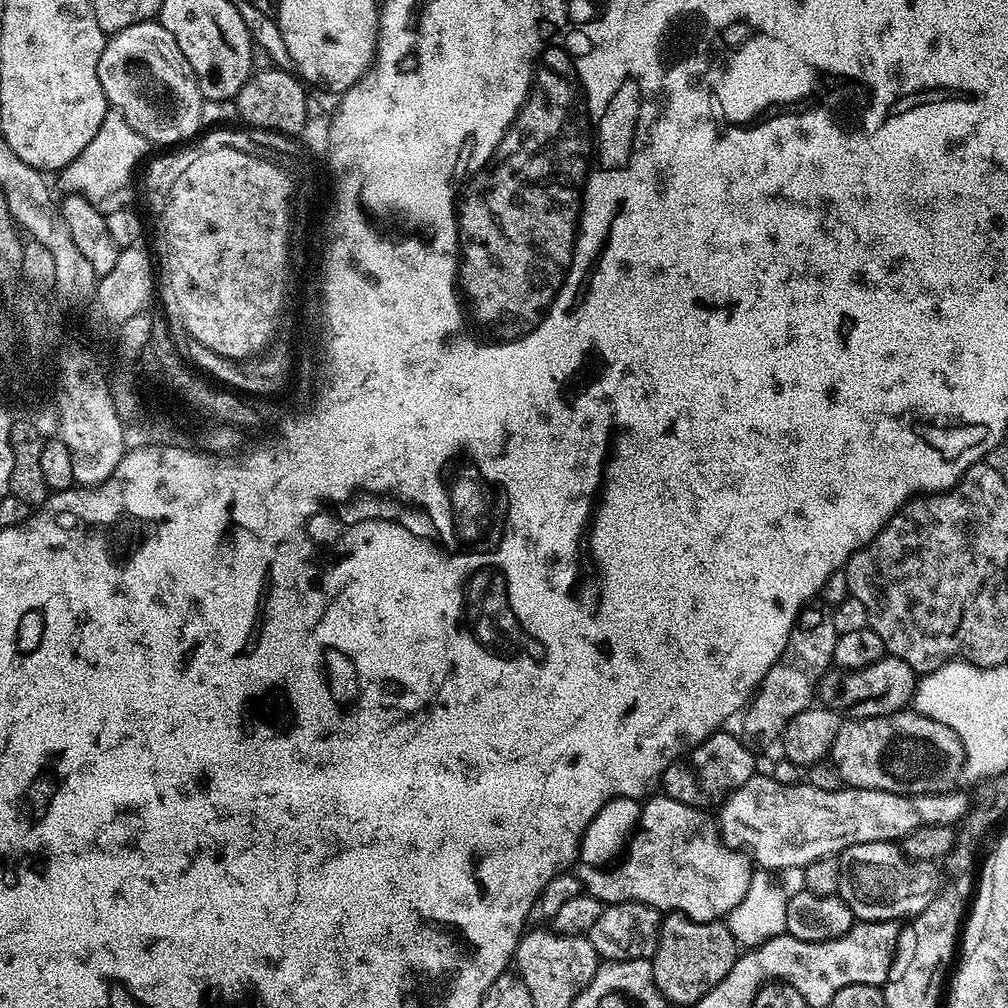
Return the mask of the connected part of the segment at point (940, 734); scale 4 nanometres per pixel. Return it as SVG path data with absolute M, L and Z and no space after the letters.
M915 710L871 716L865 720L845 719L838 730L838 738L834 738L830 759L836 764L840 779L847 787L886 790L907 796L953 791L959 785L956 783L961 783L964 771L964 747L958 734L954 734L950 726L942 726L942 722L934 722Z

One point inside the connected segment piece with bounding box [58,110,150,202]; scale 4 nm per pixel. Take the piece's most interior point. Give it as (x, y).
(107, 163)

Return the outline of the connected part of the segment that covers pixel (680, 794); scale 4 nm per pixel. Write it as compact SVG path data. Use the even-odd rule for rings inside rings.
M728 730L716 732L687 756L667 765L662 773L663 795L698 809L712 810L723 804L735 788L742 787L756 775L753 749L739 735L736 736L731 736Z

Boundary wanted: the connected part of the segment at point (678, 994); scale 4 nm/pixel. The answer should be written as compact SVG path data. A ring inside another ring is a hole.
M681 914L665 915L660 923L659 942L651 959L655 985L669 1005L690 1006L726 978L737 955L738 945L727 923L720 920L694 921Z

